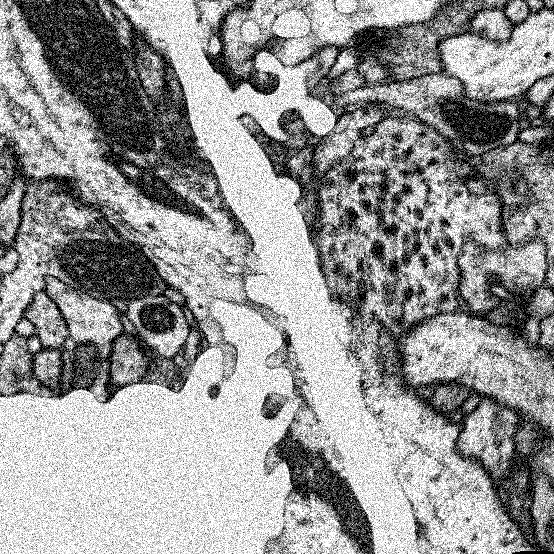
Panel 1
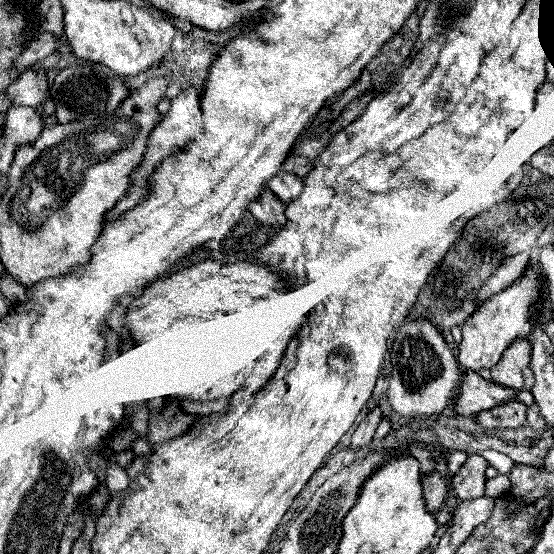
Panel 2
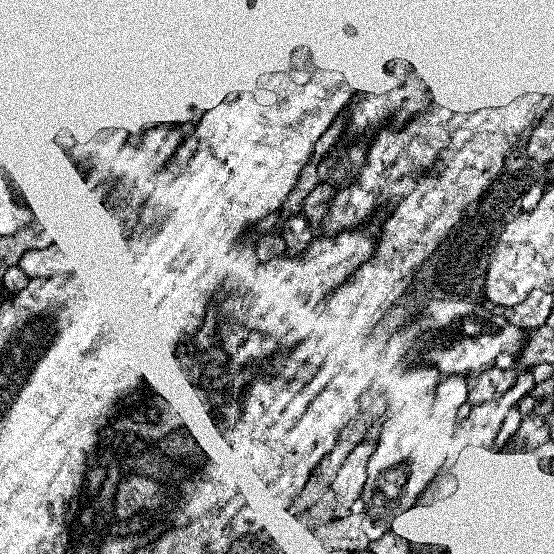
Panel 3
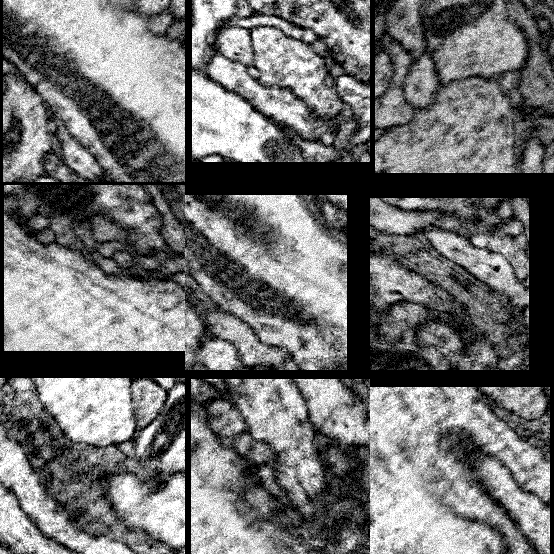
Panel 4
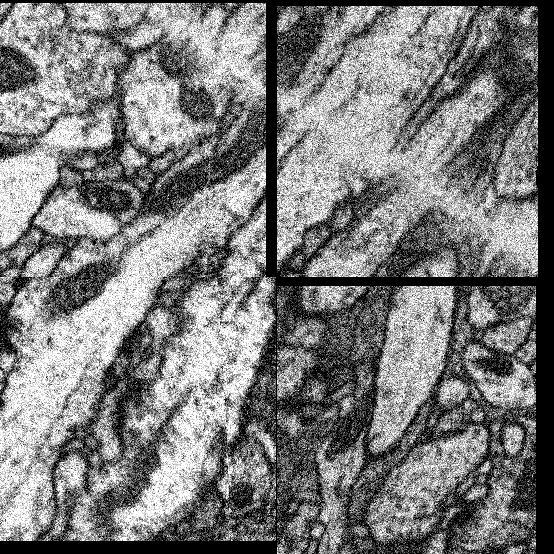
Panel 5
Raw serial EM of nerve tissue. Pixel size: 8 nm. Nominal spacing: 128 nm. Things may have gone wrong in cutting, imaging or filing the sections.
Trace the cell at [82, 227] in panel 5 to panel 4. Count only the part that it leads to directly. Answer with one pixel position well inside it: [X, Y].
[23, 137]

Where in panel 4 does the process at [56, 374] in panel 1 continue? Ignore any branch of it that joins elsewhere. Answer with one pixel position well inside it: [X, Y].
[234, 41]

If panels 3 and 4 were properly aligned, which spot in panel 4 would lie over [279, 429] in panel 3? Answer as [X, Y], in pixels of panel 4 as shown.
[399, 303]

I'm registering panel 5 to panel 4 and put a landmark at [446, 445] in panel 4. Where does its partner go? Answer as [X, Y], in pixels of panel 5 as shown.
[477, 86]

